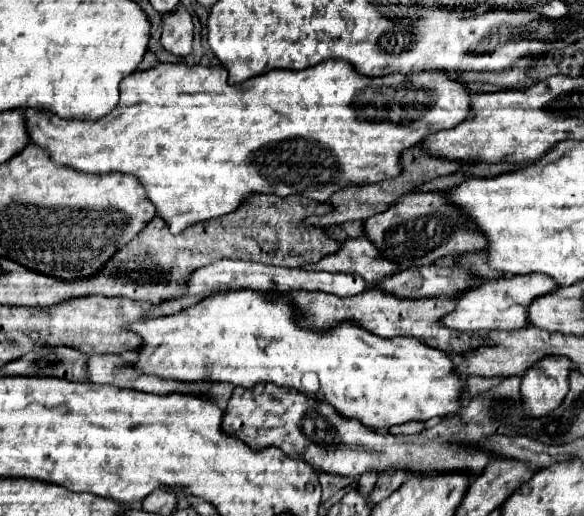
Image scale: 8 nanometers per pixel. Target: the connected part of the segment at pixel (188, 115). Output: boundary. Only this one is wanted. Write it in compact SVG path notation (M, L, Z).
M329 58L329 60L323 60L315 66L299 70L299 72L271 70L263 76L249 78L247 82L243 82L239 86L227 84L227 70L223 66L215 66L215 68L201 66L201 64L187 66L183 62L179 62L179 64L157 64L155 68L149 68L145 72L135 72L135 74L124 78L120 84L120 92L121 98L118 106L115 110L111 110L107 116L103 116L101 120L80 120L77 118L63 120L52 112L27 110L25 118L27 118L27 130L29 130L29 136L31 136L31 142L45 148L57 164L75 168L79 172L91 172L91 174L123 172L123 174L139 176L139 180L143 182L143 186L147 190L149 200L157 208L157 216L161 216L169 222L169 228L171 228L173 234L179 234L181 230L185 230L187 226L191 226L195 222L225 216L225 214L237 210L253 194L275 194L275 196L281 196L281 198L295 194L295 196L303 196L303 198L317 200L317 202L329 202L331 194L335 194L335 192L339 192L347 186L365 186L365 184L395 178L395 176L401 174L399 170L403 170L403 166L399 162L403 150L421 144L433 132L457 126L459 122L463 122L469 116L469 110L471 110L467 86L457 74L419 72L419 74L391 74L391 76L369 78L369 76L355 72L355 68L343 58Z

